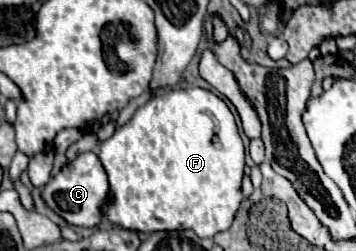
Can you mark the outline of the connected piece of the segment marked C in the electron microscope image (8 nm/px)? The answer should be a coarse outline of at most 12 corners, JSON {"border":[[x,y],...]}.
{"border":[[82,152],[40,188],[70,226],[102,222],[106,172]]}

